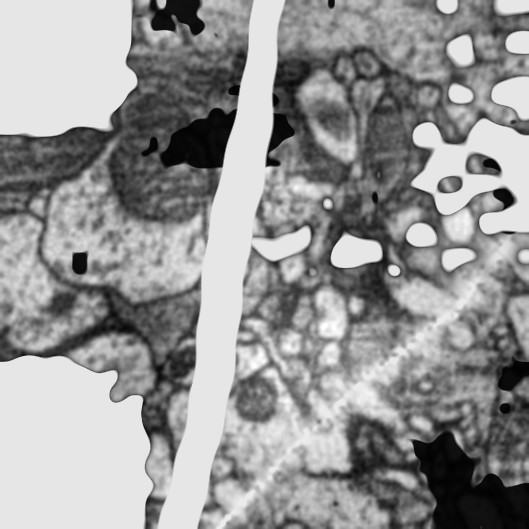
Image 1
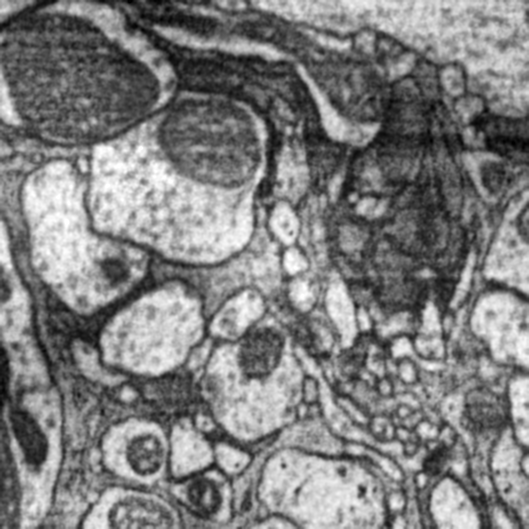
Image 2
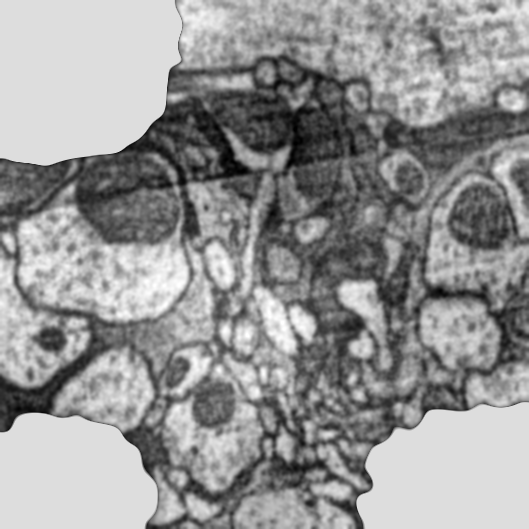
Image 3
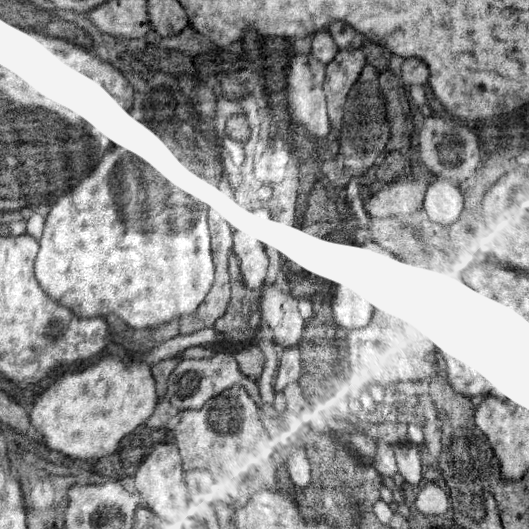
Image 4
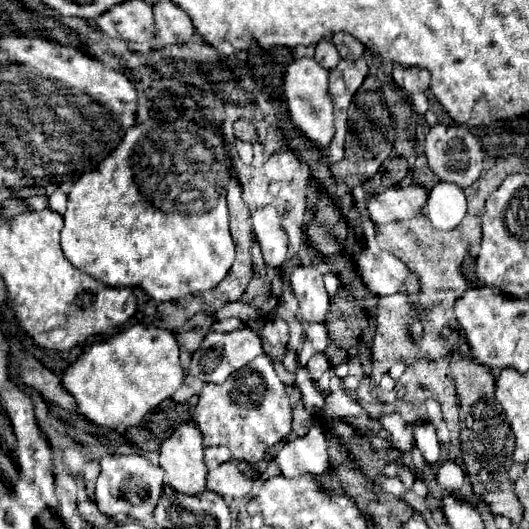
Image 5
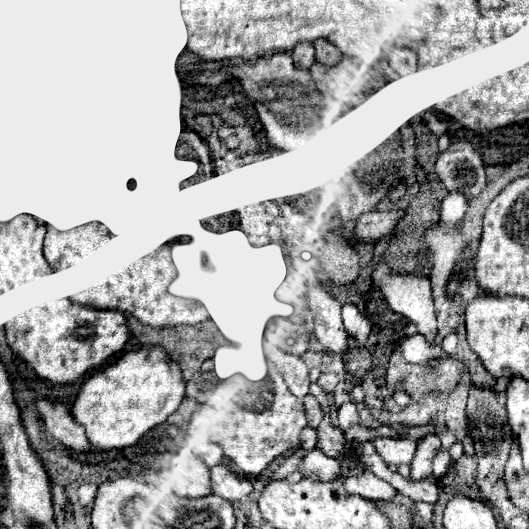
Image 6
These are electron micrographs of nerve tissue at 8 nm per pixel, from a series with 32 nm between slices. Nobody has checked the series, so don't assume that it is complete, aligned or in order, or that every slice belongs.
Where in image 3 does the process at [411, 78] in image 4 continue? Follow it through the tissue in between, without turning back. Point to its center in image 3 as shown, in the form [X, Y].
[357, 93]

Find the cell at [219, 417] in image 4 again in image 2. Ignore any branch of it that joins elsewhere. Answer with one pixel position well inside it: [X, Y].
[254, 387]

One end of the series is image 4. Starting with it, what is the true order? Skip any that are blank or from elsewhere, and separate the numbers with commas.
4, 5, 1, 6, 3, 2

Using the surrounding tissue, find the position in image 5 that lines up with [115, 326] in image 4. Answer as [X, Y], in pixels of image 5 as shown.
[141, 297]

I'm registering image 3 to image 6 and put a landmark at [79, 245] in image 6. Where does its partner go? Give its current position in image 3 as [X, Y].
[52, 272]

